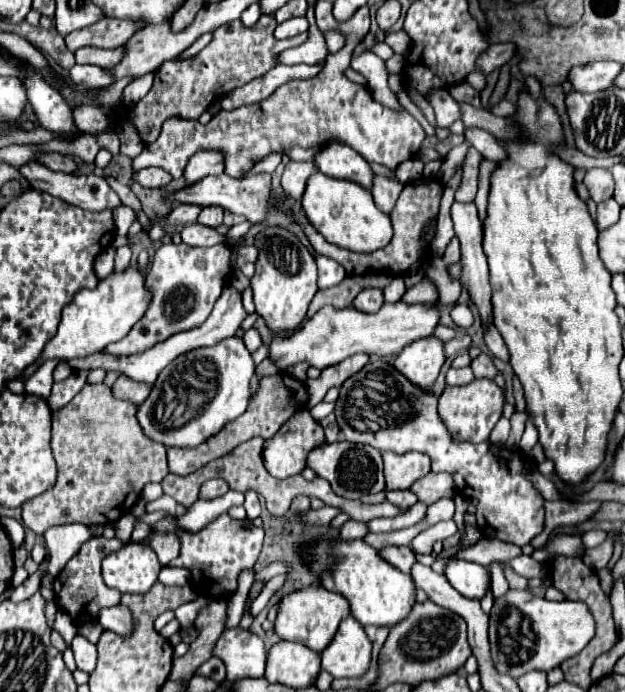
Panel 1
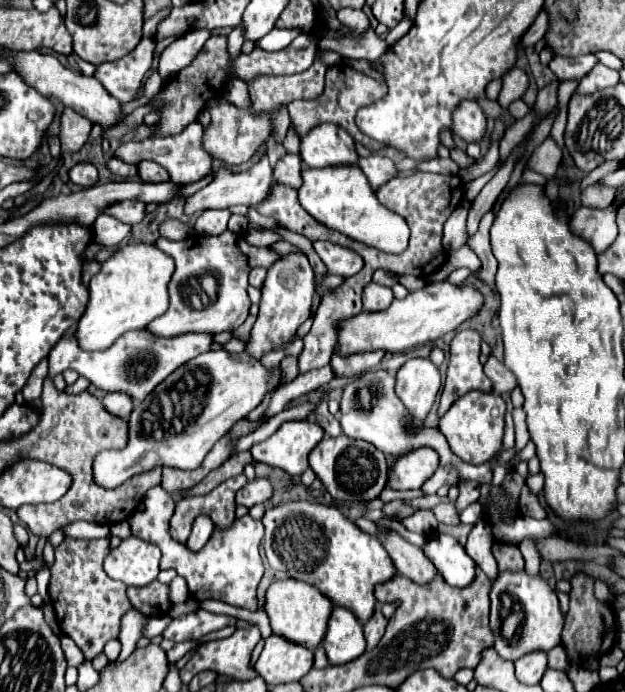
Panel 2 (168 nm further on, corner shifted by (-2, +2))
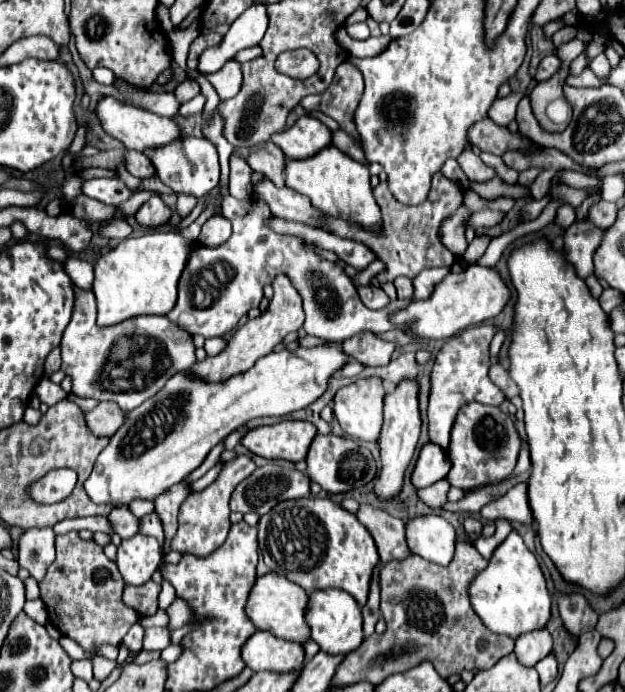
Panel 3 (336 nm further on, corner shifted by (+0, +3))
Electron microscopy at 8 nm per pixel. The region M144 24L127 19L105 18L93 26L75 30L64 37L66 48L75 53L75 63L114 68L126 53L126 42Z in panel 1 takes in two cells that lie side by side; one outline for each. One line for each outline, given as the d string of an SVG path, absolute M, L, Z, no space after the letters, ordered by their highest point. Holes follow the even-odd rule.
M105 18L93 26L75 30L64 37L66 48L75 53L85 46L103 49L116 49L125 46L126 42L139 32L144 24L127 19Z
M85 46L75 52L75 63L80 65L97 65L109 70L114 68L114 66L117 66L117 64L120 64L120 61L125 53L125 46L121 46L116 49L103 49L93 46Z

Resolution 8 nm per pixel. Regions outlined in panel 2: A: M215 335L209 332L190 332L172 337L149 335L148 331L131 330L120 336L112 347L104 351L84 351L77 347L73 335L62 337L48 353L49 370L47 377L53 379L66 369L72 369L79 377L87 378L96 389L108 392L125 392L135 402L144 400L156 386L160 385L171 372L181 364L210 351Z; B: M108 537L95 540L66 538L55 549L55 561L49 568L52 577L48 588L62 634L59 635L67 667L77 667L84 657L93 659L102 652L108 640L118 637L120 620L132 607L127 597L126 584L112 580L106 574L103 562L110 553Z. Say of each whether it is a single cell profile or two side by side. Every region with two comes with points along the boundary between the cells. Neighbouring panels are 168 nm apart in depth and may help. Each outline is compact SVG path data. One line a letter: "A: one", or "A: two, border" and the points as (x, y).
A: one
B: two, border (62, 633), (67, 635), (85, 656)

